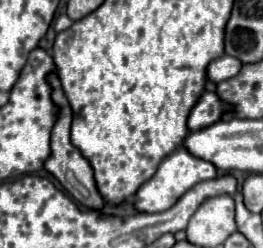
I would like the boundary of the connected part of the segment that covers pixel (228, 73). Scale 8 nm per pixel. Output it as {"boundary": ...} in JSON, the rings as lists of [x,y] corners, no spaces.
{"boundary":[[[222,55],[222,57],[218,57],[210,63],[208,79],[214,81],[214,83],[220,83],[224,79],[234,77],[240,71],[240,67],[242,67],[242,63],[238,59],[232,59],[230,55]]]}

